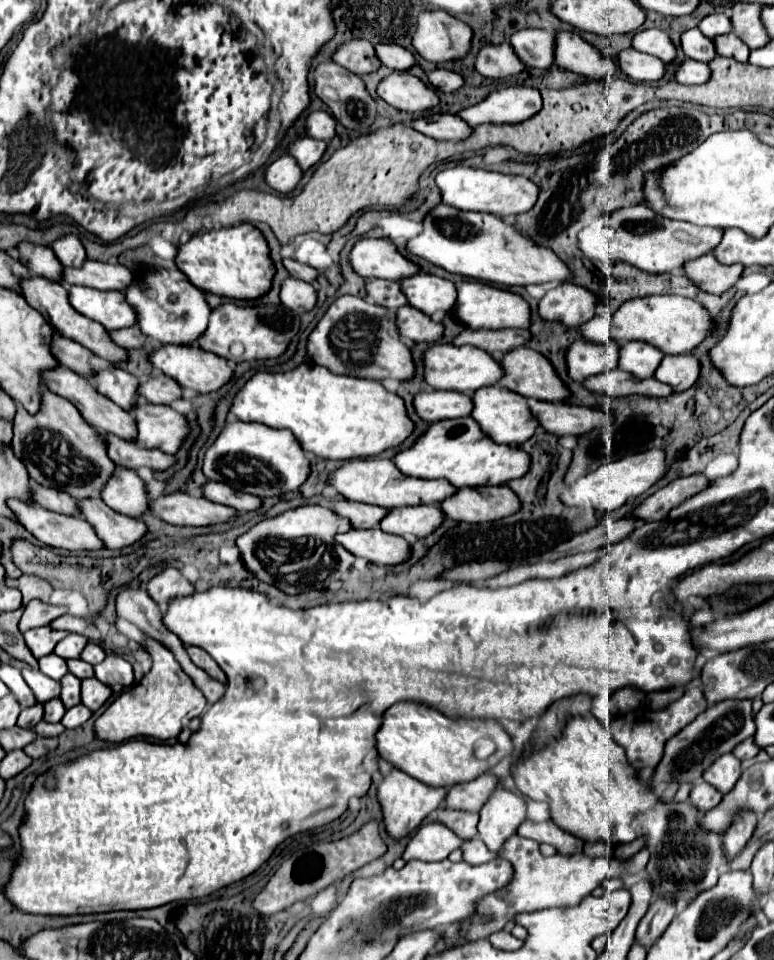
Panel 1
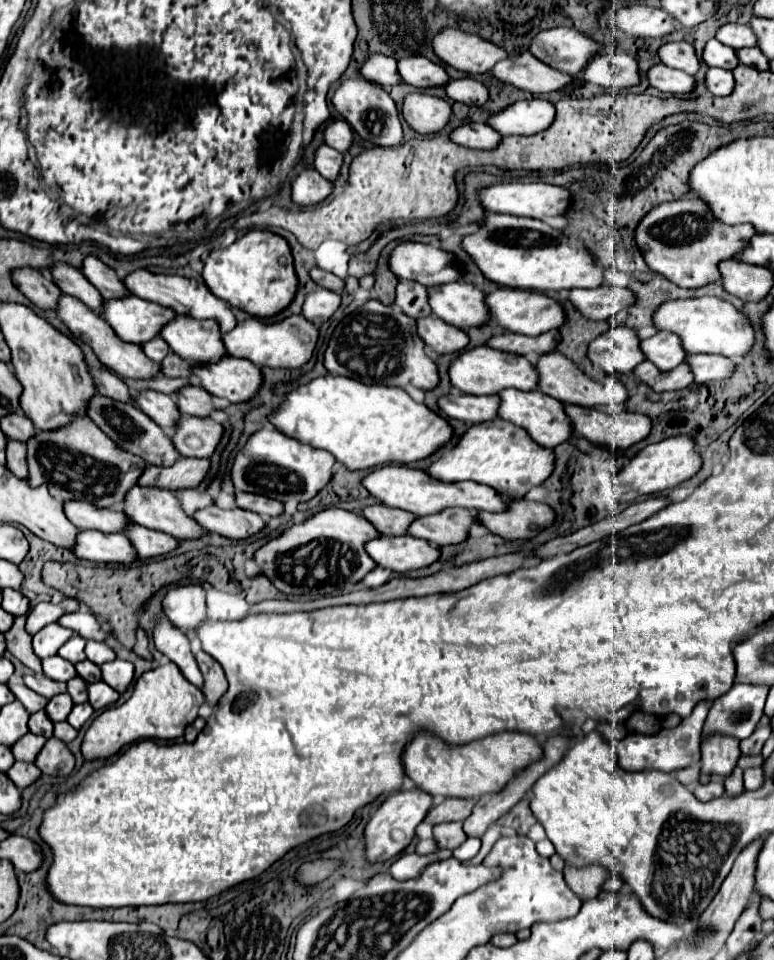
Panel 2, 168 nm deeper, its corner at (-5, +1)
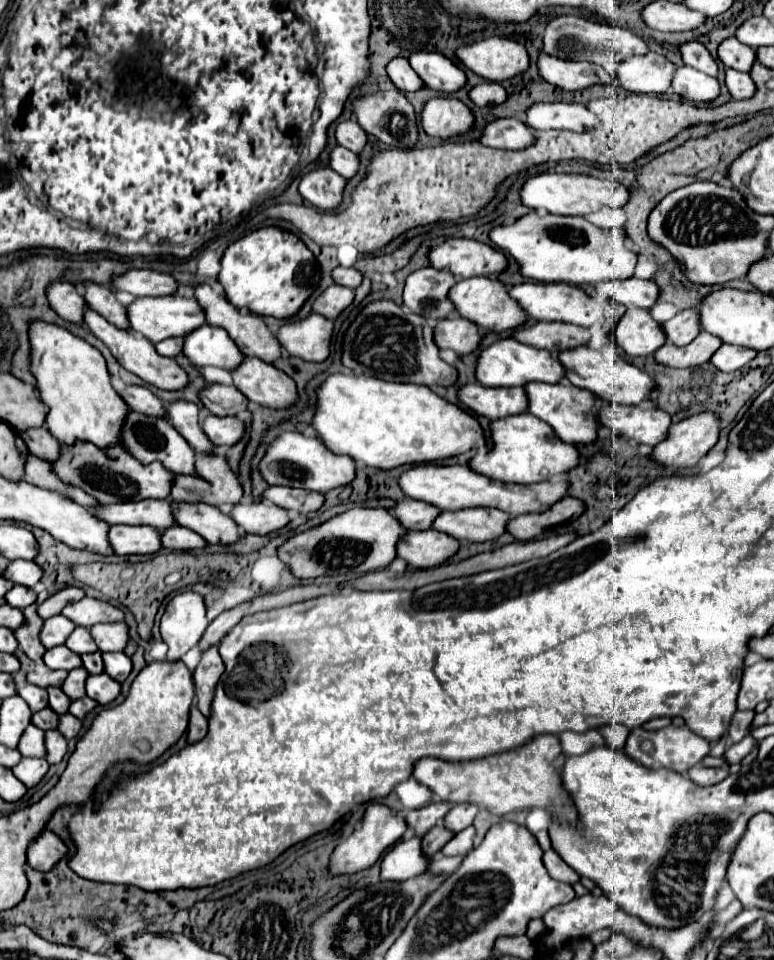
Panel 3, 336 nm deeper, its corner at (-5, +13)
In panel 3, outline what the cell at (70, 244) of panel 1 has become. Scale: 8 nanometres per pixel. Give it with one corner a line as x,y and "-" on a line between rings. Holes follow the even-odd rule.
131,269
125,275
113,279
115,291
127,291
133,297
157,297
177,293
177,281
171,275
149,271
149,269

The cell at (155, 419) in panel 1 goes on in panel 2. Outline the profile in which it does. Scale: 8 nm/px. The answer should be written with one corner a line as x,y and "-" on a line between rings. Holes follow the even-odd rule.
181,415
169,437
173,447
183,457
211,457
221,433
223,427
209,417

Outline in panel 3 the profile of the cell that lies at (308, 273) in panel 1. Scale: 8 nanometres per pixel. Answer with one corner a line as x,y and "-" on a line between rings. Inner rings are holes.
337,267
333,271
333,279
337,285
343,285
343,287
349,287
349,289
357,289
363,281
363,275
357,271
357,269
345,269
345,267

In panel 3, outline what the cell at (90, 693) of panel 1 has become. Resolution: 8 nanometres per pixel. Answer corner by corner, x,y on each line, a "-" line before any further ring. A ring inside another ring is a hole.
107,673
87,677
87,697
95,699
99,705
111,703
121,691
121,685
115,683

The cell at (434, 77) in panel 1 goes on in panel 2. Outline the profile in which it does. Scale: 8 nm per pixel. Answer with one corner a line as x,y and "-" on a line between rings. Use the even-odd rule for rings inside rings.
471,77
447,81
445,91
447,91
447,97
451,97
453,101
461,101
465,105
483,105
489,97
485,85

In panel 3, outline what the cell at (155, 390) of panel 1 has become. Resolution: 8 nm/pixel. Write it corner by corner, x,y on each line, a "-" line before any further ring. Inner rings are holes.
211,385
201,391
203,405
219,417
235,417
239,411
245,411
249,401
239,393
237,387
227,385

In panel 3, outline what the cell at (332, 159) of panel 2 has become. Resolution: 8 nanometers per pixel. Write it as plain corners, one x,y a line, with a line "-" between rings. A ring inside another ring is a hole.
335,147
331,151
331,167
345,179
351,179
359,171
359,155
347,151
345,147

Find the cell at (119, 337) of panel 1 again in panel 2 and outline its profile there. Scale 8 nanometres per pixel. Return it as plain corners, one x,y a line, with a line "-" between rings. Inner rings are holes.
155,337
155,339
147,341
147,343
143,343
141,349
143,349
143,353
145,353
149,359
153,359
155,363
161,363
163,357
167,355
167,351
169,351
169,345
167,345
161,337

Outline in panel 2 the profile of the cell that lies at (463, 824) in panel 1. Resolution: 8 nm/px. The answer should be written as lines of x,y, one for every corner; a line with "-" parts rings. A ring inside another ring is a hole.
451,821
451,823
439,823
433,827
433,835
439,843
439,847
447,849
457,849
465,839
467,833
463,831
463,821

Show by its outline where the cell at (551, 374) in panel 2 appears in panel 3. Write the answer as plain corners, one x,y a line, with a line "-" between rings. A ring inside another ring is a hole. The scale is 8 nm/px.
577,347
577,349
563,351
559,355
559,361
567,369
565,379
569,383
573,383
575,387
587,389
587,391
595,393
597,397
601,397
609,403
615,403
615,405
639,405
645,399
649,399
649,393
655,391
655,387
657,387
655,379
651,375
647,375
639,367
627,363
621,355
603,357
601,351
595,351
589,347

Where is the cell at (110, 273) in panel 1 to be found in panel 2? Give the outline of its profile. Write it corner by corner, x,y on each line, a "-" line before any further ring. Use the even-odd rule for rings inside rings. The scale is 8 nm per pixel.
135,269
123,277
123,285
127,285
127,291
131,295
159,303
177,313
185,313
195,319
217,319
223,333
231,331
231,327
235,327
235,315
233,315
231,307
223,299
215,297
201,279
185,279
185,277
177,277
177,275
155,275
147,269

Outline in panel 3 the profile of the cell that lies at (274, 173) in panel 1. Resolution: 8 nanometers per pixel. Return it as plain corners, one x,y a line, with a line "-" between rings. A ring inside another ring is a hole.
325,167
325,169
315,169
315,171
307,173
301,179
299,193
309,203
313,203
313,207
331,211
341,205
345,185
347,185
345,177
335,173
331,167

